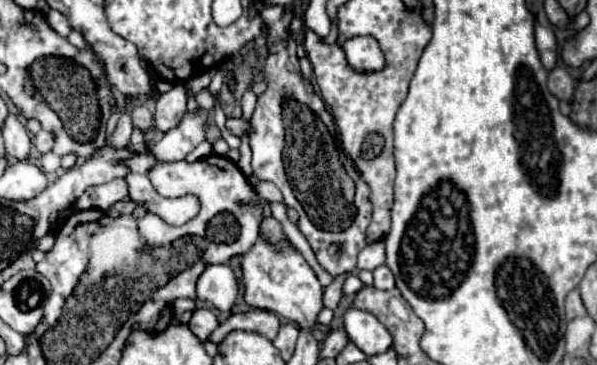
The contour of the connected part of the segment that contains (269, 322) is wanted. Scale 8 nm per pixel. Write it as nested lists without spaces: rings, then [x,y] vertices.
[[[250,310],[250,312],[242,312],[242,314],[232,314],[224,324],[220,324],[212,334],[210,340],[220,344],[230,332],[234,330],[246,330],[246,332],[256,332],[266,336],[268,340],[274,340],[280,328],[280,320],[274,312],[266,312],[266,310]]]

